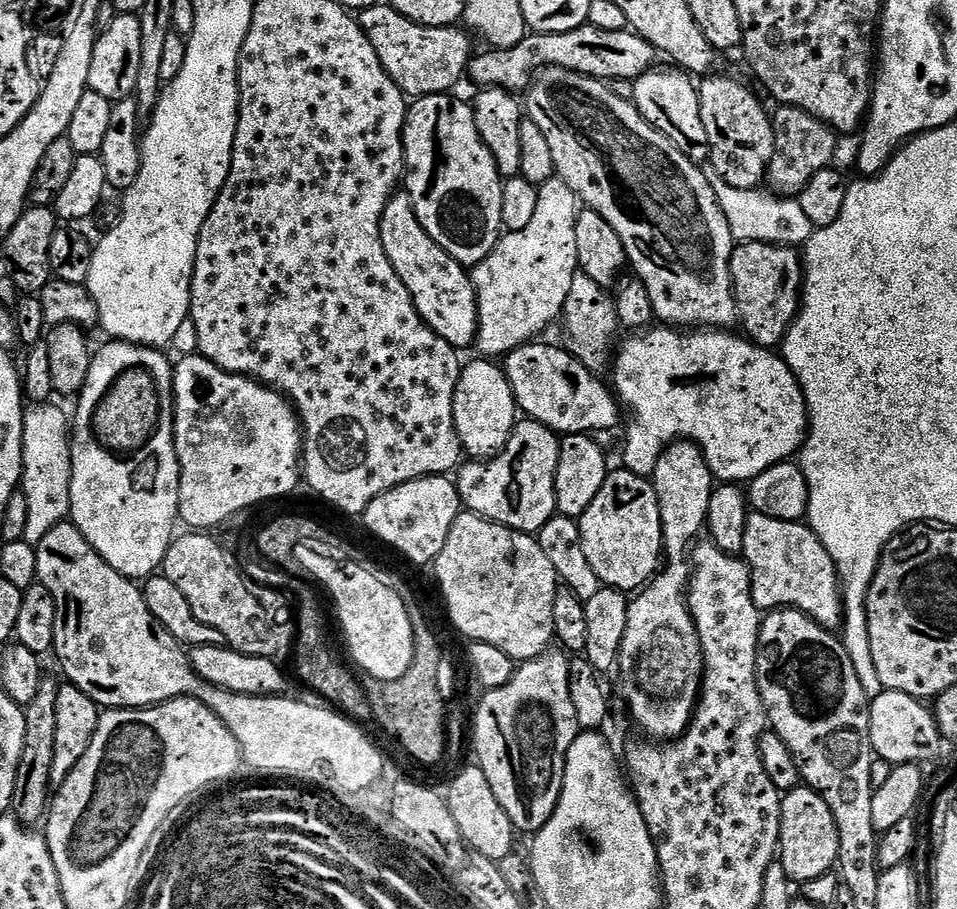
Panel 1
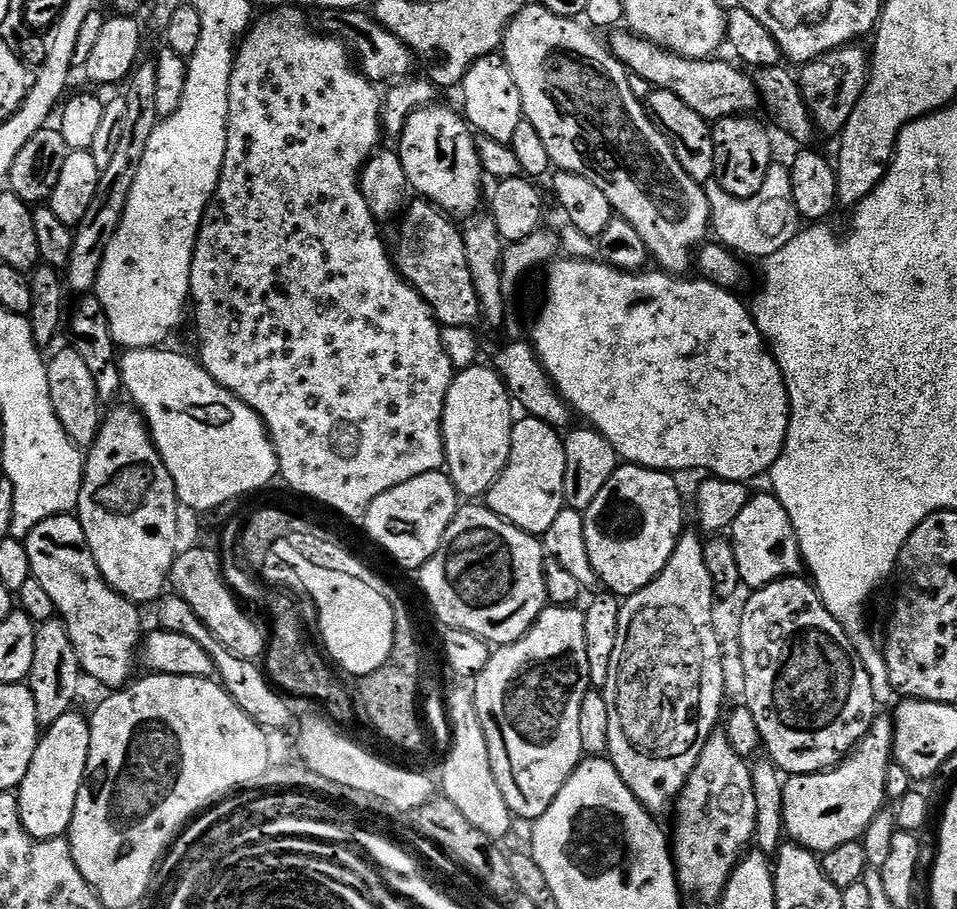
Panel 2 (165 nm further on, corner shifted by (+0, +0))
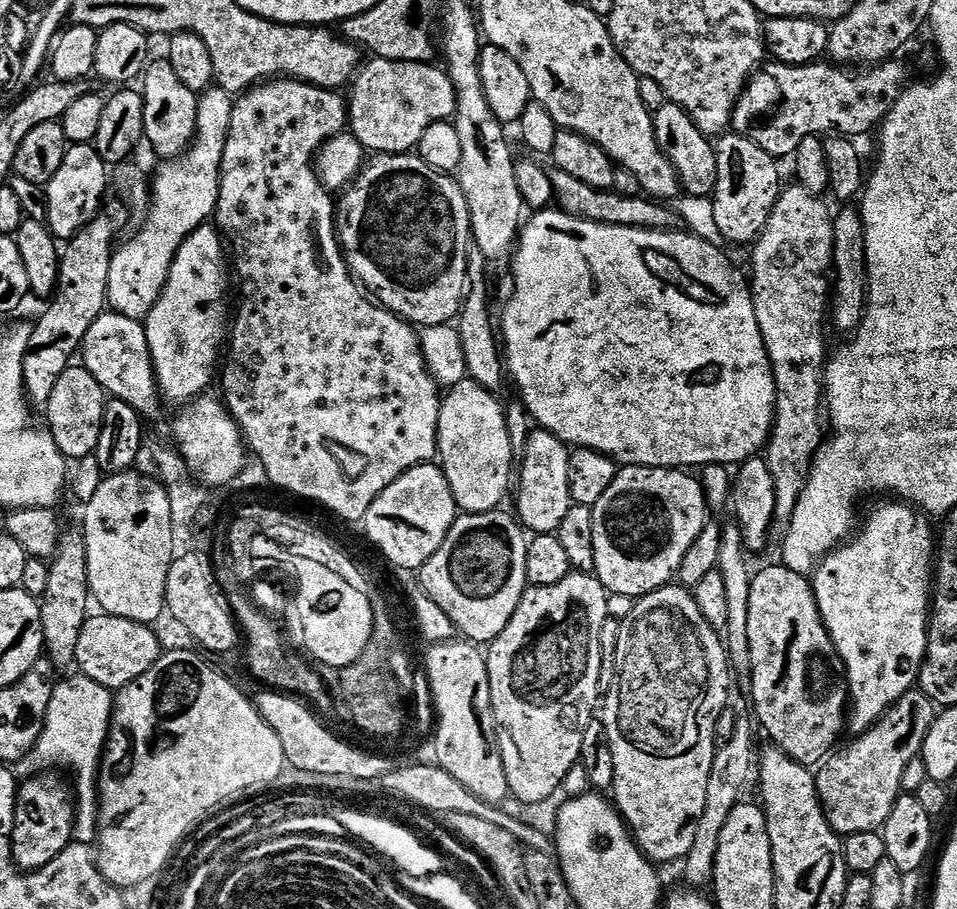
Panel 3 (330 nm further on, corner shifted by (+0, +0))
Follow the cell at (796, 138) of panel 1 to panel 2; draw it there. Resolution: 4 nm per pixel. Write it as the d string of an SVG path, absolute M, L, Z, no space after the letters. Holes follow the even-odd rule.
M854 43L828 52L819 60L803 65L798 72L802 98L808 103L813 124L821 133L825 132L832 138L839 137L846 122L850 122L850 114L854 114L854 106L858 106L868 85L870 52L867 47L860 47L864 46Z

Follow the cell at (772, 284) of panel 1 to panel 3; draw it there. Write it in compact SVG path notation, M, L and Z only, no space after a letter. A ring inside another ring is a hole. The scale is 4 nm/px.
M559 170L553 171L550 177L555 207L578 220L589 220L606 226L649 228L659 232L675 232L681 227L678 214L665 203L657 202L647 195L621 196L615 190L592 188L586 182Z

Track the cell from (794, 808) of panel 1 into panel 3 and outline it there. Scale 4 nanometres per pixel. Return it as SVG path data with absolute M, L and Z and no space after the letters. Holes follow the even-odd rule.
M907 692L876 725L859 733L849 748L841 747L819 765L815 778L820 804L824 807L824 817L828 819L829 826L841 837L859 832L875 832L883 828L884 823L890 818L896 800L902 795L900 787L904 784L904 775L910 772L911 760L919 757L924 749L924 739L937 715L937 705L933 704L930 698L926 698L924 692Z

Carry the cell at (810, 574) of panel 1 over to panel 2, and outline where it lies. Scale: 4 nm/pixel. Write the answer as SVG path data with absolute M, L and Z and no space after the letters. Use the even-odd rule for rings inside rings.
M775 494L767 495L749 498L746 506L742 506L742 514L738 514L730 529L730 543L734 558L738 558L740 582L748 590L764 588L776 580L799 577L806 568L790 514L786 514Z

